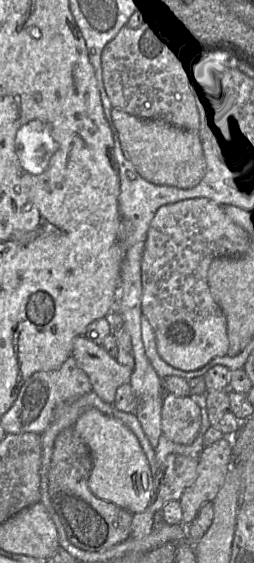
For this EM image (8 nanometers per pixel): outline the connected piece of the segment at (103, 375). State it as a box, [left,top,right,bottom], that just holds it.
[71,335,132,403]

